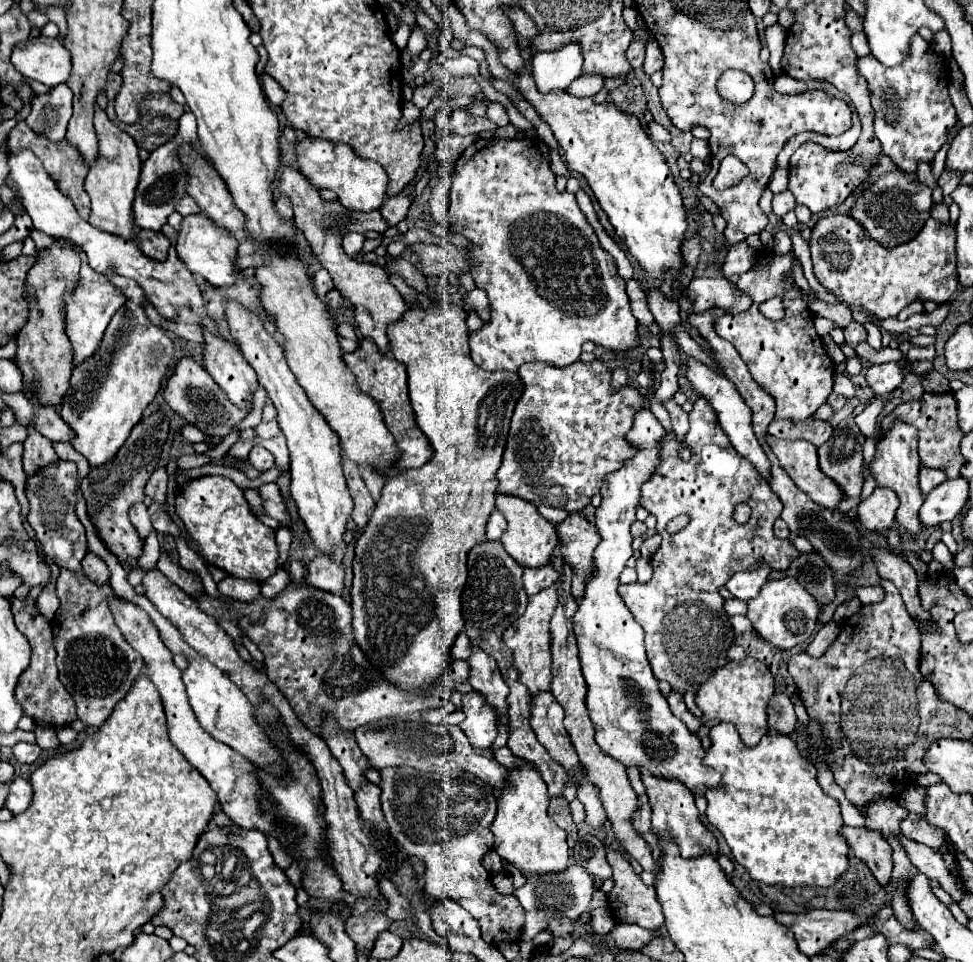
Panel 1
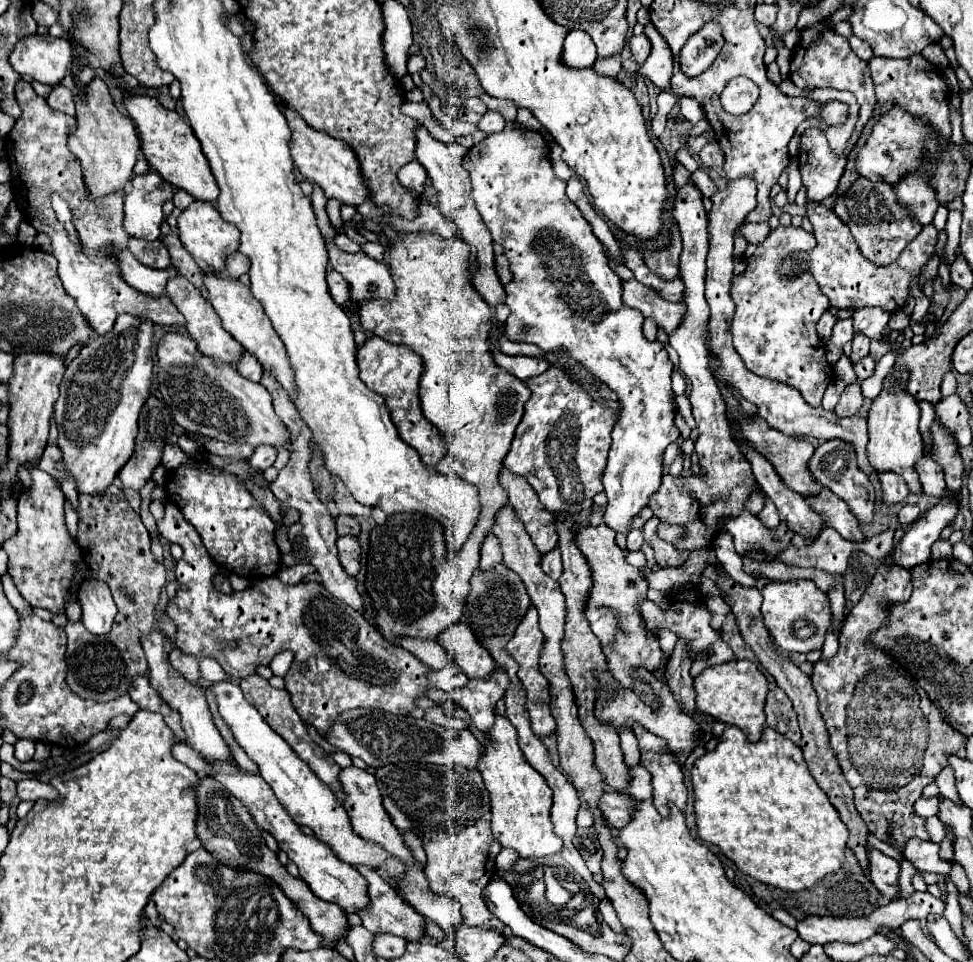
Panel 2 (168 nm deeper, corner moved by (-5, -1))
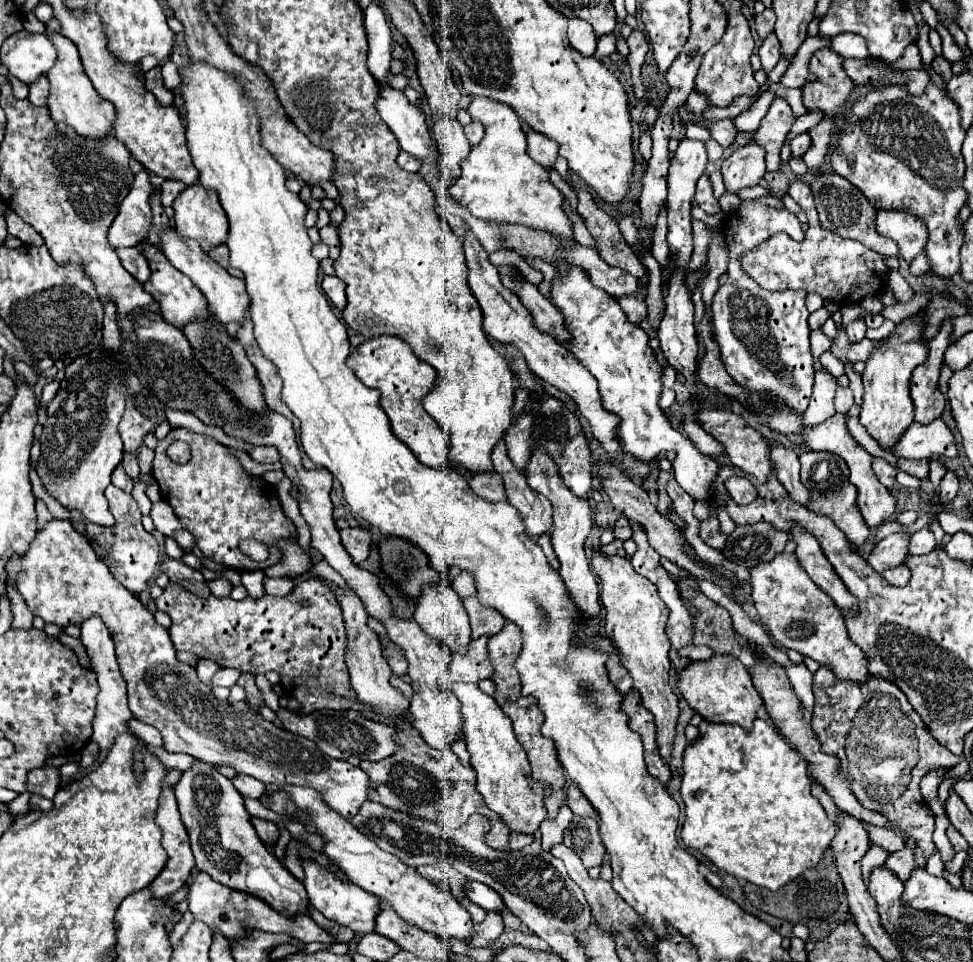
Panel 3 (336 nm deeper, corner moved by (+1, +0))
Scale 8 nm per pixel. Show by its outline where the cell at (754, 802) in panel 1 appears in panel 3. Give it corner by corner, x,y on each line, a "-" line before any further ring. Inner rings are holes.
761,718
753,722
751,732
745,732
737,724
713,724
707,720
699,724
699,732
699,740
685,748
683,758
683,842
731,876
769,890
779,890
805,870
817,866
831,846
837,826
829,820
819,800
811,796
807,762
781,738
773,724

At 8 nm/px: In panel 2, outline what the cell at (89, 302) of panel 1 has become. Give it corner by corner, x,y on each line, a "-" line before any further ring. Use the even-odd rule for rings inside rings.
17,81
15,99
23,113
15,121
15,127
11,129
7,137
7,145
5,145
9,165
11,165
13,195
25,219
39,233
45,233
51,237
53,255
59,261
59,279
63,281
65,291
77,301
89,325
97,333
107,333
111,331
117,315
129,313
141,319
149,319
157,325
183,327
183,315
175,311
175,305
165,295
163,297
143,295
141,291
131,289
129,283
121,277
121,269
119,269
119,263
115,263
117,259
111,255
111,247
117,245
123,249
127,247
127,241
129,241
129,237
123,231
125,191
117,191
101,199
95,199
87,193
79,159
75,159
75,155
71,155
67,147
67,135
75,127
75,117
63,115
47,107
45,99
39,97
33,91
33,87
25,81
-
53,193
59,193
61,199
69,205
79,243
73,243
67,237
65,227
57,221
51,207

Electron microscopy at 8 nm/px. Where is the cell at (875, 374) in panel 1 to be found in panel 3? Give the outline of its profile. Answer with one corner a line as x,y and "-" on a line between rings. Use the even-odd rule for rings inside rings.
945,318
937,336
927,342
929,356
923,364
913,370
911,376
911,398
915,404
915,420
921,424
929,424
931,420
939,418
945,408
945,396
941,394
937,380
939,370
943,364
943,354
951,344
953,334
953,318

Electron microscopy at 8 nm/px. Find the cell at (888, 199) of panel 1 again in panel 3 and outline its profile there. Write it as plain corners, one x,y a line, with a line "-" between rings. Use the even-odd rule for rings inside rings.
825,174
819,176
817,180
811,182
811,190
815,196
815,208
819,212
821,226
839,234
841,238
851,238
861,244
865,244
869,250
875,250
883,256
897,256
897,244
875,230
875,220
877,220
877,208
861,194
861,190
855,190
855,186
847,180
841,178
839,174

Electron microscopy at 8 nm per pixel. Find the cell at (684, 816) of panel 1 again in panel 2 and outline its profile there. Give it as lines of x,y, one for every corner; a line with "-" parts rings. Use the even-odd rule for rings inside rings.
639,723
633,725
633,733
639,739
641,765
651,773
653,803
661,815
667,815
669,803
675,803
681,811
685,809
687,789
683,785
683,773
677,763
677,755
667,749
665,739
651,735

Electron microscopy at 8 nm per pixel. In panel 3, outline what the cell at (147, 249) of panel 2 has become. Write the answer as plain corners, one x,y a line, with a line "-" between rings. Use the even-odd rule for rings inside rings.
117,248
117,256
121,258
121,264
125,266
125,270
129,270
129,274
133,274
139,282
147,282
149,280
149,262
143,256
141,248

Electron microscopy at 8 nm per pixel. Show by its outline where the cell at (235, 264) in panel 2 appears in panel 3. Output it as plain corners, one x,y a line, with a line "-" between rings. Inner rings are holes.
225,244
213,248
213,252
209,252
209,256
211,256
215,262
219,262
223,268
229,268
229,250
227,250

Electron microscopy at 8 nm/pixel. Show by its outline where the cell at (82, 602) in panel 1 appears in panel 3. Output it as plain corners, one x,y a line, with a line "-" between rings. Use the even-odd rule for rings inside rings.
113,484
105,490
105,496
109,500
109,510
115,516
115,524
113,526
97,526
91,524
83,518
83,514
79,510
71,510
73,520
85,524
87,528
87,540
93,546
93,550
97,552
99,558
103,558
103,562
109,566
111,574
123,584
127,586
129,592
133,594
141,594
149,588
149,582
153,578
153,574
159,568
159,542
155,540
153,534
145,532
145,528
141,526
141,512
137,502
133,500
131,494
125,494
123,490
115,488

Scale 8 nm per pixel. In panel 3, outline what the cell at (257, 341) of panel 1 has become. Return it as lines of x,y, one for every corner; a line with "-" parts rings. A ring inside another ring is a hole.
173,228
161,232
161,242
163,242
163,254
169,258
169,262
181,270
183,274
187,274
191,278
191,282
201,290
201,294
207,298
209,304
209,312
221,322
221,324
229,324
229,322
237,322
239,326
243,326
245,316
249,312
251,306
251,298
245,290
245,282
231,276
223,266
219,266
217,262
213,262
199,246
197,242
179,236

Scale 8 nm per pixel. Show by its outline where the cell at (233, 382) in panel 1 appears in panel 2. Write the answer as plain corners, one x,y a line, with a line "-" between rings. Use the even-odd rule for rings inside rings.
177,275
177,277
173,277
173,279
167,281
165,295
179,309
179,313
185,317
185,329
197,341
199,351
203,351
205,355
209,355
209,357
213,357
213,359
217,359
221,363
231,363
231,365
239,363
241,353
243,353
241,343
235,341
235,337
221,327
219,315
215,313
215,309
211,307
211,303
201,295
201,291
197,287
193,287
193,283
189,283
183,275

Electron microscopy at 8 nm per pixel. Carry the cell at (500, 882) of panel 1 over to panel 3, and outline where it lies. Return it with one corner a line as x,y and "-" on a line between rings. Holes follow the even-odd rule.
467,882
465,894
469,896
469,900
473,900
485,910
497,910
497,914
505,912
505,904
501,902
501,896
495,890
489,890
489,886
485,886
483,882

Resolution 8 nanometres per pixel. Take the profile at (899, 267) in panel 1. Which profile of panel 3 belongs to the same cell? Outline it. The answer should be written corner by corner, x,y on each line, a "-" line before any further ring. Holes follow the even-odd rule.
793,180
789,184
789,196
803,208
809,230
805,234
803,242
795,242
789,236
773,236
761,246
757,246
753,252
743,256
743,270
765,290
807,290
817,292
825,302
835,302
839,306
857,304
863,298
877,296
887,288
887,276
889,266
885,264
885,258
869,248
865,248
861,242
845,240
829,230
825,230
819,222
811,188
801,182

